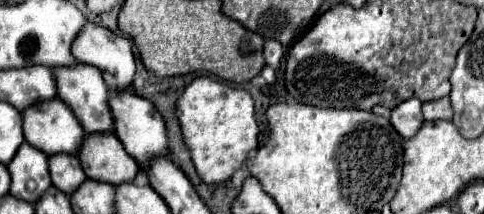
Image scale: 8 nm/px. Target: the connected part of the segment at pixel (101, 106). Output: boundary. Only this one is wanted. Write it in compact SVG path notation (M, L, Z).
M77 63L73 67L53 69L53 75L55 75L55 83L57 83L57 97L61 97L73 109L73 113L79 119L85 133L113 131L113 117L111 117L111 111L107 105L109 91L107 91L107 85L97 69L93 69L91 65Z

